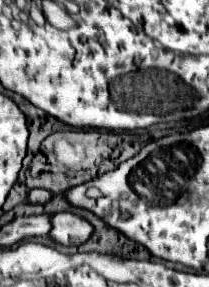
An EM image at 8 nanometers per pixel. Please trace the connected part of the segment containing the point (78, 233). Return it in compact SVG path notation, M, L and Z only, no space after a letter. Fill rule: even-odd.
M59 212L59 214L53 216L51 222L53 222L51 236L57 242L61 242L63 246L67 246L67 244L75 244L75 246L83 244L93 234L93 226L87 220L73 214L73 212Z

